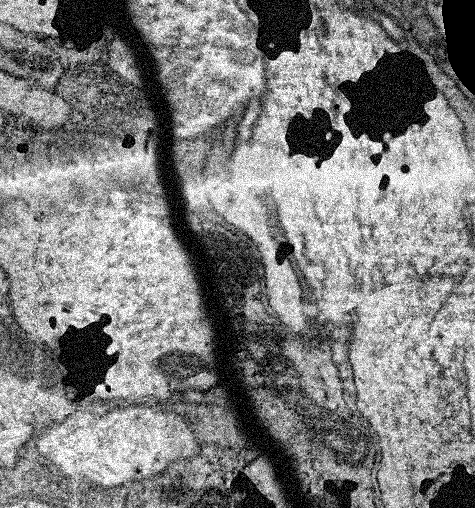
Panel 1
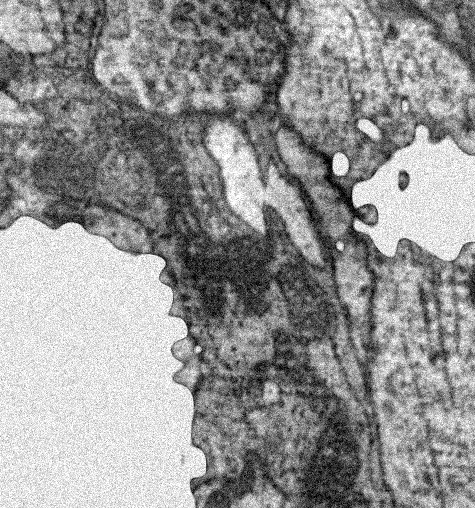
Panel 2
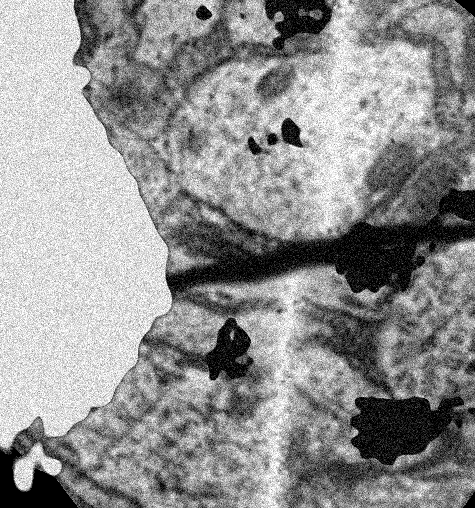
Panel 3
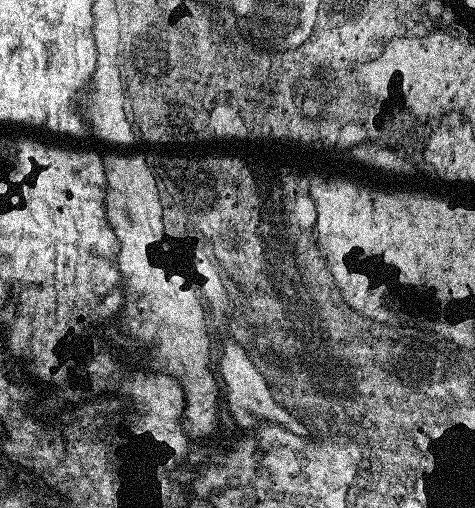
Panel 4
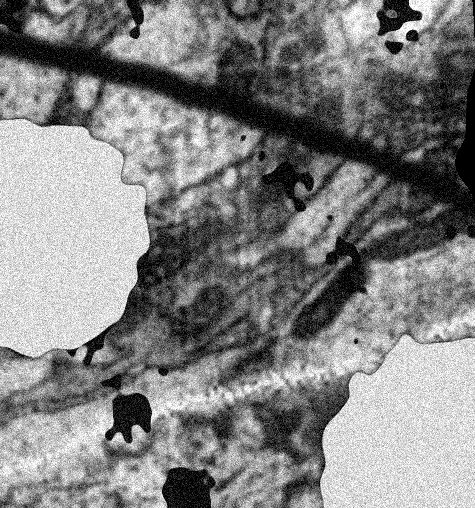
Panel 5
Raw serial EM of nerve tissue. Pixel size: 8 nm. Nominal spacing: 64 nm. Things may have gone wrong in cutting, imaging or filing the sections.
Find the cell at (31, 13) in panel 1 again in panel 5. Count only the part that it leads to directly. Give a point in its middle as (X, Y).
(421, 6)

